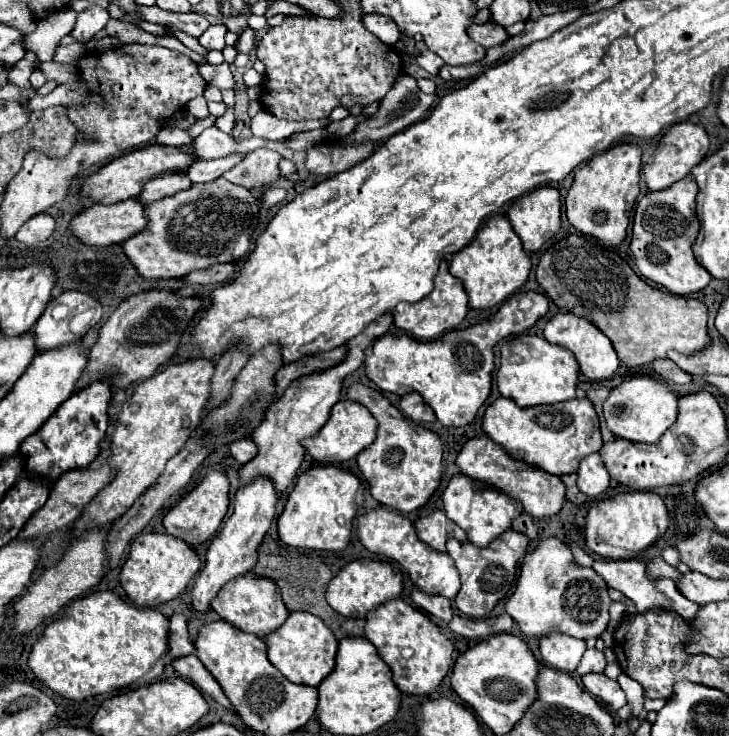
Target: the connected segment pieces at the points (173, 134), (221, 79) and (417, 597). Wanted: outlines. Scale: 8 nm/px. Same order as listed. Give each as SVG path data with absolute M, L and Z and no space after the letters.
M163 127L163 129L157 133L155 141L157 141L159 145L177 145L177 147L179 147L179 145L191 143L191 137L189 137L187 131L179 129L179 127Z
M227 62L221 65L197 64L197 67L209 86L215 86L221 91L235 87L231 66Z
M413 589L411 599L413 599L419 607L423 607L427 613L431 613L431 615L435 615L435 617L447 621L447 623L453 619L453 605L451 605L451 601L449 601L447 597L427 595L427 593L419 591L419 589Z

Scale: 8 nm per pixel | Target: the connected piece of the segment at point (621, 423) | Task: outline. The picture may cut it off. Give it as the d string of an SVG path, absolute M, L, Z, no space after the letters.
M633 377L623 381L611 391L603 403L603 415L609 431L615 437L633 441L633 443L657 443L661 435L675 423L677 417L677 397L667 389L665 383L649 377Z

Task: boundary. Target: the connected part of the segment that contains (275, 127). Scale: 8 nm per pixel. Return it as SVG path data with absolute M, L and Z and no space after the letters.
M261 109L253 119L251 119L251 131L255 137L263 137L263 139L271 139L271 141L285 141L293 131L297 129L327 129L331 125L329 117L323 117L319 121L309 121L309 123L301 123L301 121L285 121L279 119L275 115L271 115L269 111Z

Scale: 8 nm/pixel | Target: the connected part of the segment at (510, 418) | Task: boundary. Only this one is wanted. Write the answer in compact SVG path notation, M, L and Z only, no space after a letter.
M495 399L483 417L483 431L509 455L519 461L531 463L551 475L575 473L583 457L603 447L599 433L599 417L589 399L571 399L557 405L517 407L511 399Z

